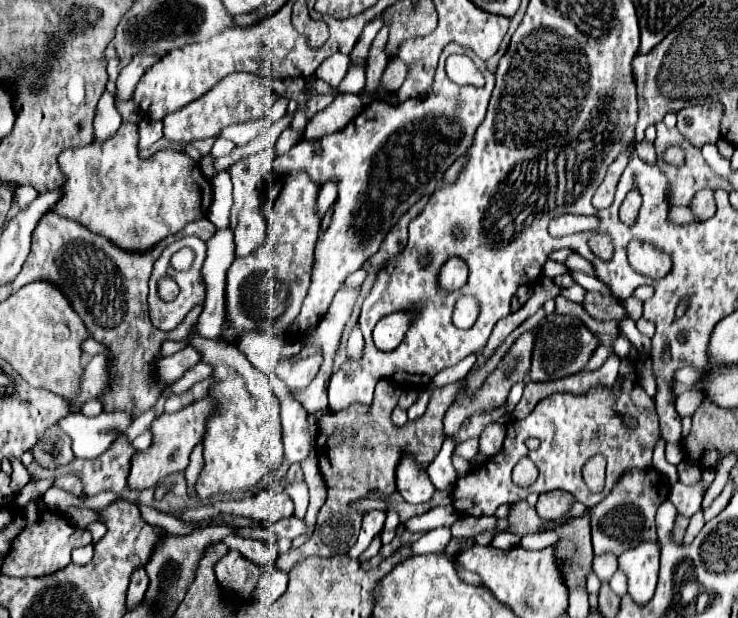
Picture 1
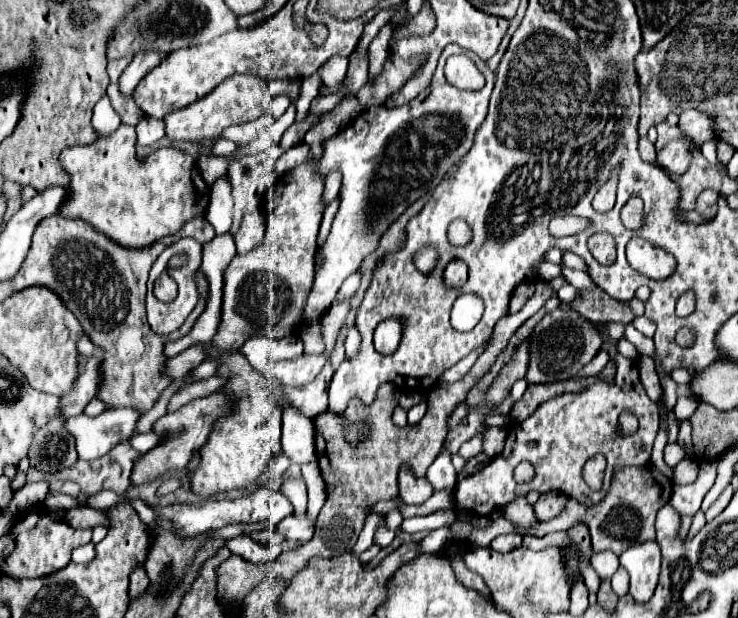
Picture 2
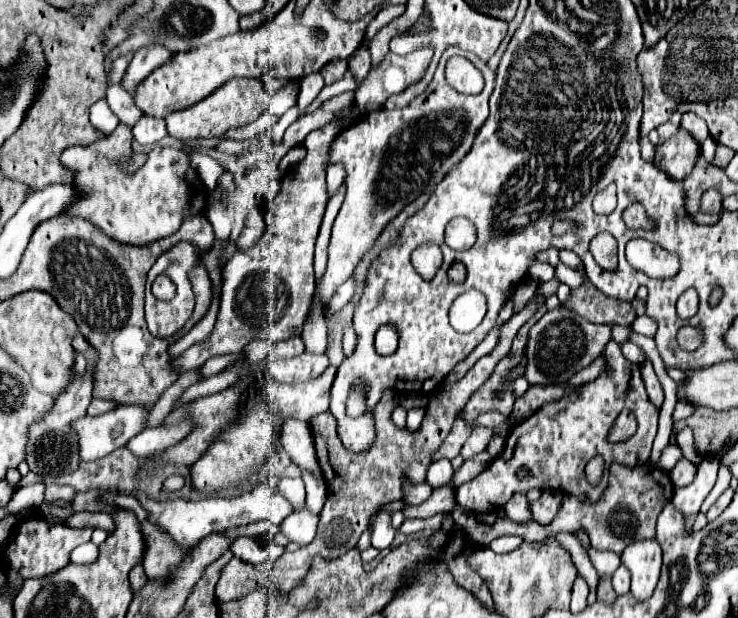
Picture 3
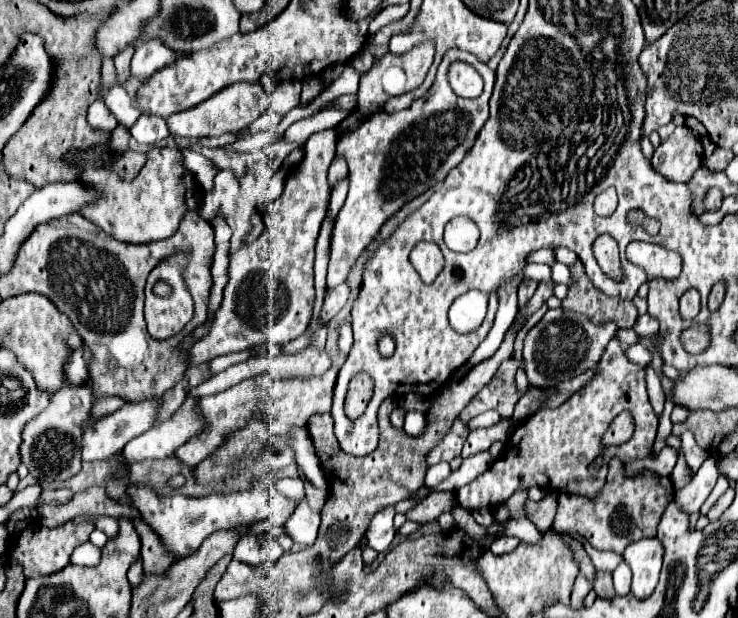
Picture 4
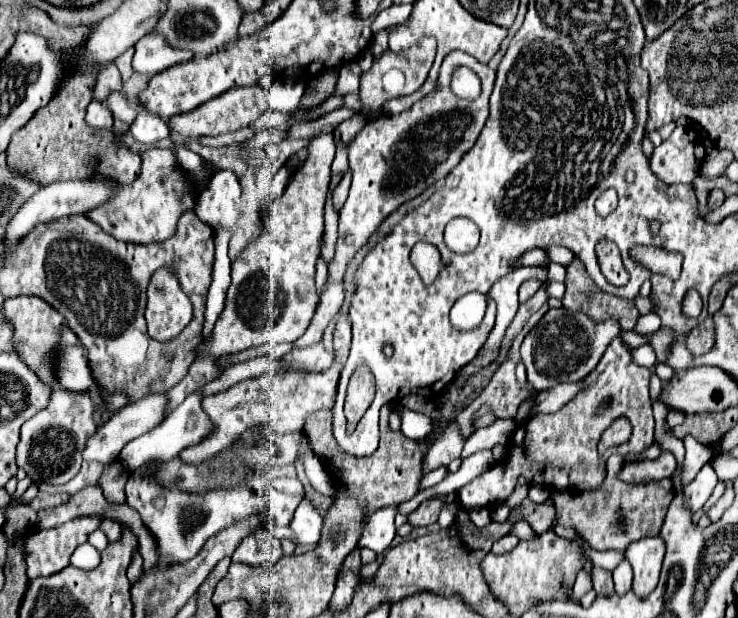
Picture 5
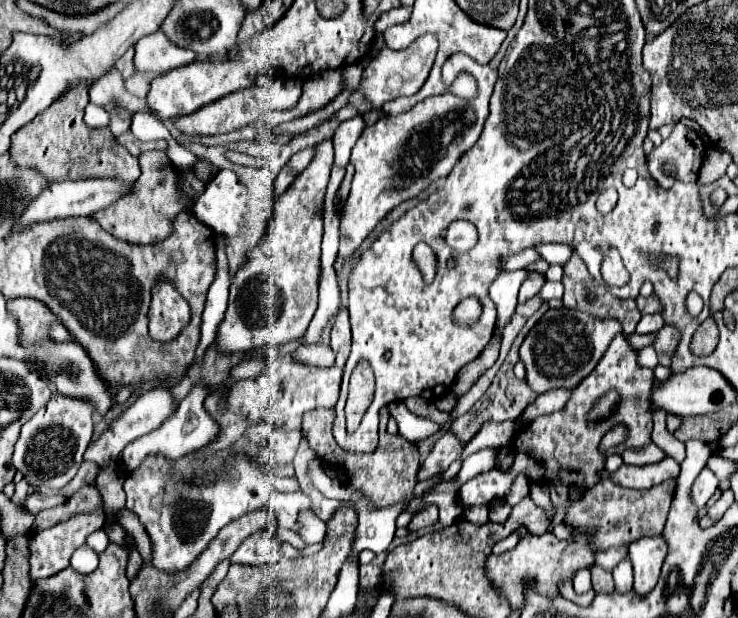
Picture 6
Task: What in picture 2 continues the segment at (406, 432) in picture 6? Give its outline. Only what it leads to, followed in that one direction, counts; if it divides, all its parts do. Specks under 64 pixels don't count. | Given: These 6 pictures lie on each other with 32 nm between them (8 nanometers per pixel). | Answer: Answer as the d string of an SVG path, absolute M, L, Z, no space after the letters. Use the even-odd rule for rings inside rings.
M428 392L423 393L423 401L422 404L418 404L418 406L414 406L414 408L410 408L407 412L407 419L408 424L410 426L416 426L420 420L422 420L422 417L425 415L427 410L427 399L428 399Z

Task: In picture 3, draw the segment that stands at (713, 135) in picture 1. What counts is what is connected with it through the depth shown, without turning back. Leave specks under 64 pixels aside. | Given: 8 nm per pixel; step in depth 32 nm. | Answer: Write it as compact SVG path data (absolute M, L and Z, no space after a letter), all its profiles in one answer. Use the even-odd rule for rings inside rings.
M682 114L682 124L686 126L686 130L698 140L704 142L706 138L710 138L710 132L706 128L706 122L702 118L698 118L696 114Z

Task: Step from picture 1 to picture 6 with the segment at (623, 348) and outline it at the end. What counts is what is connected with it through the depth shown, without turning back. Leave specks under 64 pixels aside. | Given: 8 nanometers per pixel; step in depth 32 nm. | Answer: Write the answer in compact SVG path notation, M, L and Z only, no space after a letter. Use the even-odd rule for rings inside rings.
M652 346L638 350L638 358L640 358L640 364L646 368L656 368L656 364L658 364L658 356Z

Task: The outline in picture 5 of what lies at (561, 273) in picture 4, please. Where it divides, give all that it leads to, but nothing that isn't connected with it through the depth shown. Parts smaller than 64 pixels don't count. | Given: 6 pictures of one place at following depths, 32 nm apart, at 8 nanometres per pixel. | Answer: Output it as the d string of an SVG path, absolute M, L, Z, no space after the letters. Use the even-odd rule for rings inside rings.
M550 264L548 266L548 282L564 282L566 268L562 264Z

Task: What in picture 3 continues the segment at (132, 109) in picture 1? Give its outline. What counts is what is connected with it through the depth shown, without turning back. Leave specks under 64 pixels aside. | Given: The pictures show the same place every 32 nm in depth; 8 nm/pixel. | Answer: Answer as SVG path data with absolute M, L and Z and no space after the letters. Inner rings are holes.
M120 83L111 84L106 90L105 98L111 110L121 121L120 123L133 127L143 115L135 105L133 97Z

